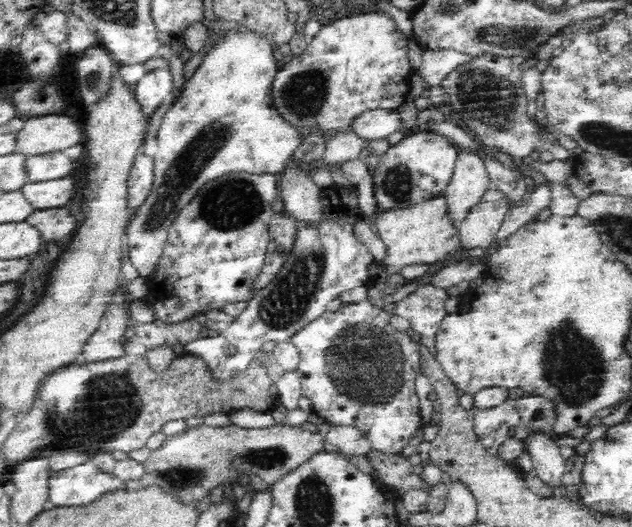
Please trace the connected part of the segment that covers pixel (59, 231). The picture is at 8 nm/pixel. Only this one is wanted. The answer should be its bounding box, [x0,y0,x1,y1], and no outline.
[26,206,79,241]

